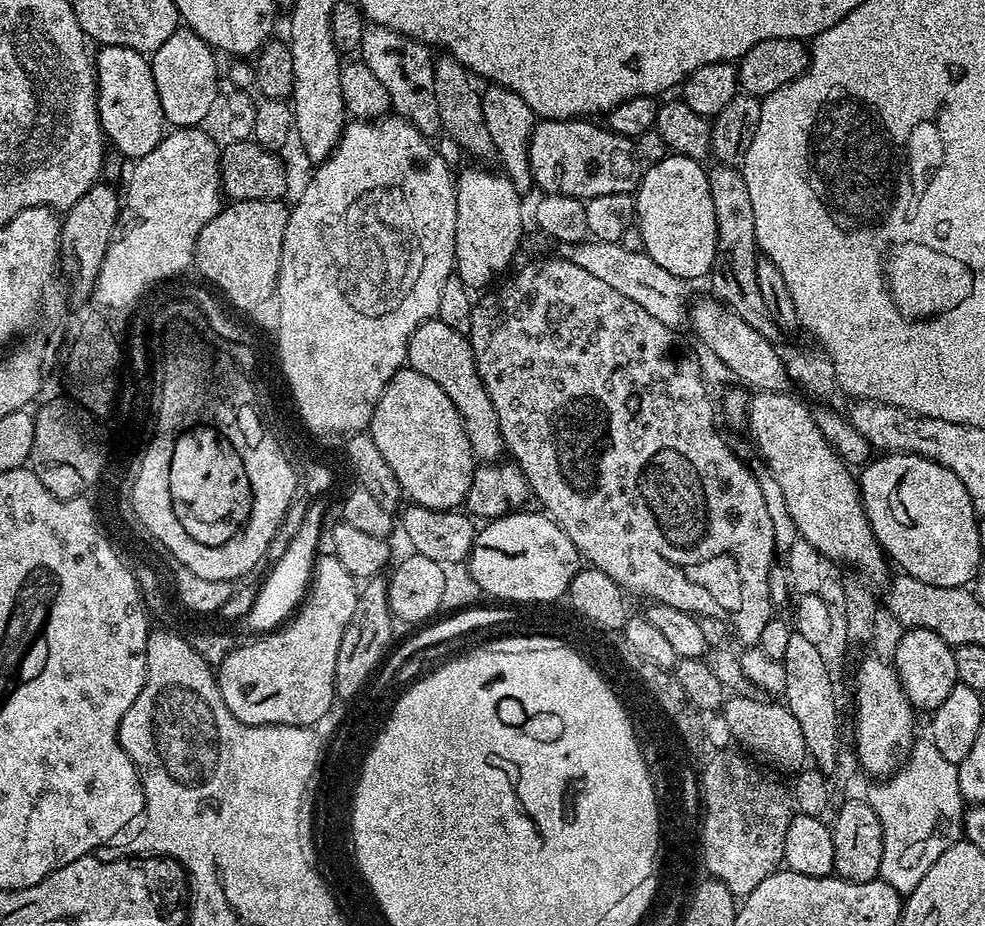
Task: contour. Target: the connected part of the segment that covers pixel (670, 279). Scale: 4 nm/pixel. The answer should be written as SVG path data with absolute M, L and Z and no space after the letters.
M588 238L583 243L571 245L570 258L582 270L594 274L594 278L606 282L606 286L618 290L618 294L626 294L626 298L630 298L630 302L638 302L638 306L642 306L642 310L646 310L646 314L654 314L654 318L658 318L658 322L662 322L666 327L676 330L679 329L680 323L683 325L687 321L690 307L690 299L688 300L689 281L670 274L670 270L662 270L662 266L658 266L658 262L654 262L654 258L650 258L644 251L634 253L624 250L620 243L607 244L601 240Z

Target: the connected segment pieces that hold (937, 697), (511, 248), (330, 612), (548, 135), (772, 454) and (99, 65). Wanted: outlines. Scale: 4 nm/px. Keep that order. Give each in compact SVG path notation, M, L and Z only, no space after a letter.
M909 628L899 634L901 636L896 644L896 660L894 659L896 676L913 709L931 714L938 706L942 706L942 701L958 682L953 645L947 644L941 636L925 628Z
M468 168L457 175L455 216L456 274L469 289L487 287L511 262L522 236L522 206L517 185L507 175Z
M317 555L307 595L291 619L275 631L254 638L258 640L252 640L249 644L241 643L226 658L226 662L218 665L220 693L230 714L234 714L238 722L254 726L281 724L299 728L315 726L320 719L329 715L333 711L332 700L337 699L334 662L338 658L338 645L342 642L342 634L350 622L350 614L354 614L357 595L358 581L350 574L350 570L346 570L346 566L342 566L336 556Z
M588 118L540 120L530 138L530 170L540 192L570 195L585 202L602 194L632 194L640 186L642 164L627 136L600 128Z
M756 392L749 399L746 428L752 431L756 439L754 448L760 451L759 459L767 465L769 474L782 486L785 495L786 510L799 532L799 539L805 540L816 551L837 565L846 564L849 569L860 569L875 577L886 565L884 549L881 548L876 535L864 513L864 501L860 499L860 486L855 475L850 473L849 465L841 460L839 454L826 442L818 430L810 408L800 400L795 400L788 392Z
M103 45L100 53L94 56L96 73L96 108L100 111L100 127L107 143L129 161L135 162L150 154L166 135L166 121L162 106L159 104L158 90L152 77L152 65L149 57L126 46Z

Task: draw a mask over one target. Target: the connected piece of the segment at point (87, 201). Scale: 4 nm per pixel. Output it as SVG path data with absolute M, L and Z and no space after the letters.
M108 182L93 184L62 216L60 242L63 251L72 255L72 260L76 263L76 276L84 288L91 289L95 285L98 270L102 270L103 258L106 256L106 246L112 244L112 235L120 217L122 200L112 187Z

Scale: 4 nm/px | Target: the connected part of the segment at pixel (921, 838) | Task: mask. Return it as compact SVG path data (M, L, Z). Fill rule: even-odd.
M930 740L917 741L899 770L873 784L866 799L882 822L884 853L879 879L907 894L947 848L962 839L966 801L958 786L958 766L942 757Z

